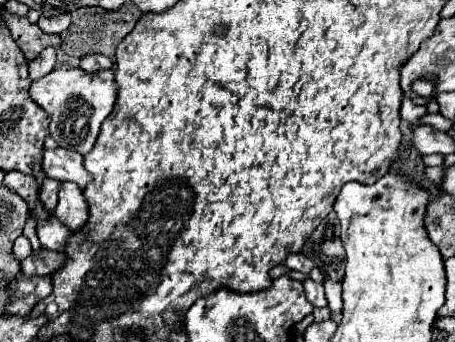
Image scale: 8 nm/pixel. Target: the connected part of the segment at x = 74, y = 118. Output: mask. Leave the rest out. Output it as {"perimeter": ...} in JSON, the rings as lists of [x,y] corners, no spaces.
{"perimeter":[[[56,66],[50,74],[32,82],[30,96],[36,104],[40,104],[50,114],[52,138],[58,142],[58,146],[76,150],[84,156],[94,148],[96,136],[100,132],[100,124],[114,108],[116,102],[114,70],[88,74],[82,68]]]}

